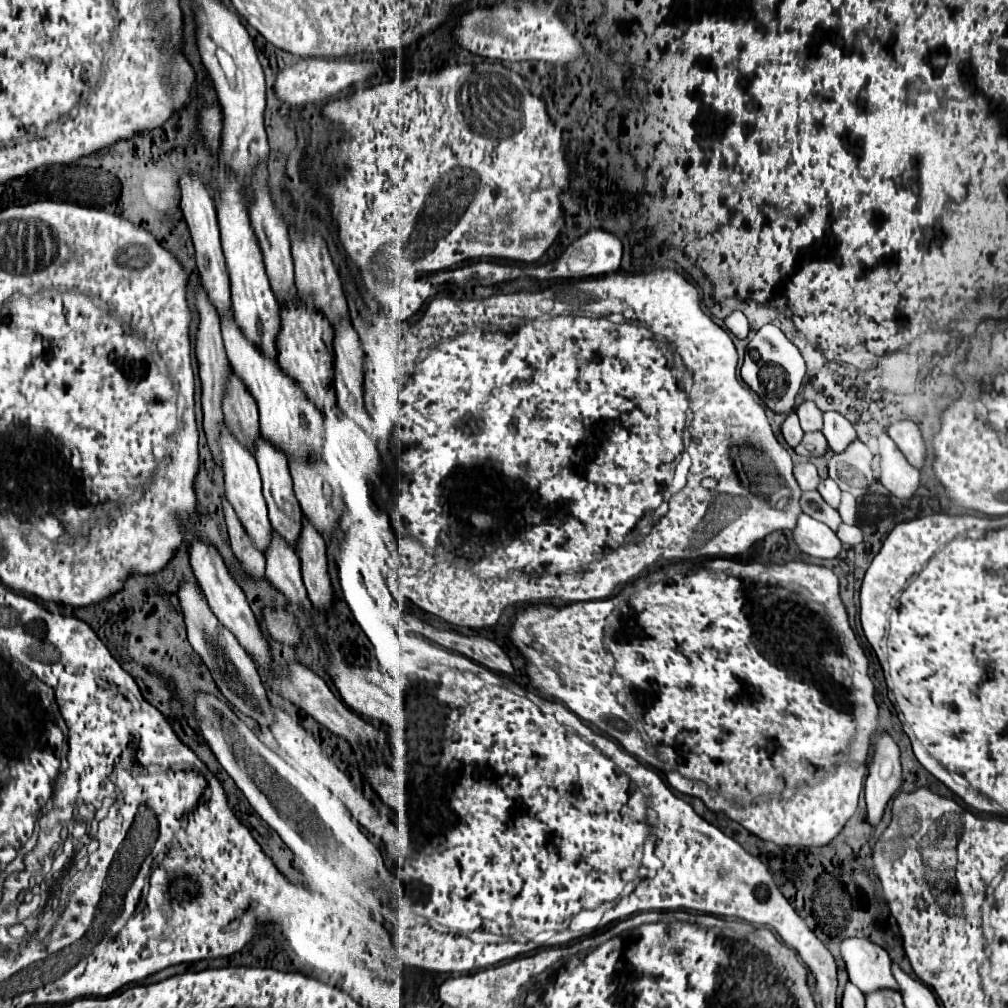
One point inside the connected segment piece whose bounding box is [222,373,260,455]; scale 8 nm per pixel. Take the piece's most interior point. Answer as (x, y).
(240, 410)

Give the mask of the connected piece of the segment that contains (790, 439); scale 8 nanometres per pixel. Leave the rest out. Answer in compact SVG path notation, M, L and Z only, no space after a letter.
M794 411L786 417L786 421L784 421L784 425L782 425L782 435L784 435L786 443L788 443L792 449L796 447L796 443L802 441L804 431L802 431L802 427L800 427L800 423L798 423L798 415L796 415Z

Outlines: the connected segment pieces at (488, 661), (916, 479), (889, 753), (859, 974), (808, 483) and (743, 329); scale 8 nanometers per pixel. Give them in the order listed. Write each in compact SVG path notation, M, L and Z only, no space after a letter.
M406 615L406 621L408 621L408 627L412 633L422 635L424 639L440 645L442 649L460 653L460 655L488 667L494 673L514 677L514 669L512 669L510 659L494 641L490 641L486 637L462 637L462 635L456 635L450 631L438 631L428 623L422 623L414 615Z
M880 437L880 483L890 491L890 495L898 499L910 499L920 487L920 471L910 467L902 451L898 451L896 443L888 437Z
M888 733L876 735L876 753L870 763L870 773L866 779L866 805L868 823L876 827L882 821L888 801L900 791L902 769L900 751Z
M844 939L840 951L846 961L850 983L854 983L864 995L878 989L900 991L892 975L892 961L882 947L868 939Z
M802 461L800 465L796 465L794 467L794 477L798 479L798 483L804 491L816 491L818 489L820 477L818 477L816 467L810 461Z
M734 311L728 319L726 319L726 327L730 329L730 333L738 339L746 339L748 333L750 333L750 325L748 325L748 319L744 317L744 313L740 311Z

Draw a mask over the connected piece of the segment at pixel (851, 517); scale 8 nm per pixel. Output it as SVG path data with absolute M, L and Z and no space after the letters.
M842 493L842 503L838 509L840 517L848 525L858 525L858 509L856 509L856 499L850 493Z

